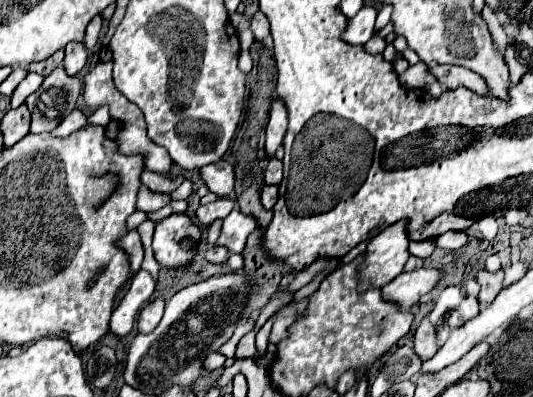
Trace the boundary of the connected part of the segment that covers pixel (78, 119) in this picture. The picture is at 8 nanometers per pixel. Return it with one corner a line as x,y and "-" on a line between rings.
74,110
74,112
70,112
52,132
48,132
50,136
56,136
56,138
66,138
66,136
70,136
72,132
76,132
76,130
80,130
82,126
86,124
86,116
80,112
80,110

